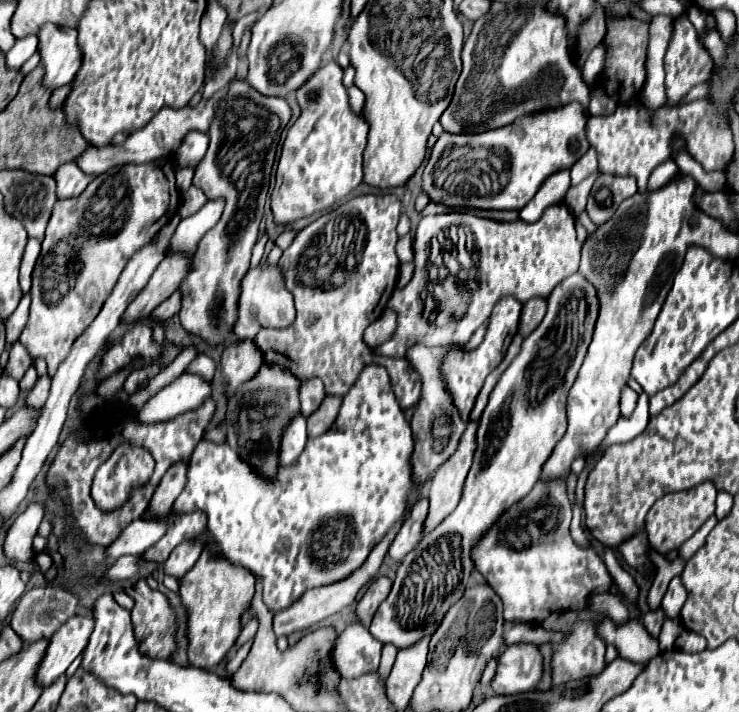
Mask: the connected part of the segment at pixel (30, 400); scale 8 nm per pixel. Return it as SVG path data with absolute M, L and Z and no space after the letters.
M42 377L36 381L34 389L30 391L30 395L26 397L26 405L32 405L32 407L42 407L44 401L48 399L48 393L50 393L50 377Z

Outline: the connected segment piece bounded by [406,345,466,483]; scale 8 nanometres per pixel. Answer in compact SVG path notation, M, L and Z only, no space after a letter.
M414 345L408 349L408 361L410 365L414 365L414 369L422 375L422 399L414 411L412 417L412 433L414 433L414 453L412 453L412 473L414 473L414 481L424 483L426 479L430 479L434 475L434 471L456 451L456 445L466 429L464 421L460 419L458 409L452 405L450 395L444 389L444 381L440 377L440 353L442 347L436 349L428 349L424 345Z

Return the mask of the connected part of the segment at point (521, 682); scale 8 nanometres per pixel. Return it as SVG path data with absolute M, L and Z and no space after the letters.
M512 643L498 659L498 669L492 679L496 695L514 695L534 689L544 671L544 657L534 643Z

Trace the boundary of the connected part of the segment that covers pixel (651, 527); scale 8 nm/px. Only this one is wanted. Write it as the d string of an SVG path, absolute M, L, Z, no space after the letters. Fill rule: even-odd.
M712 481L700 483L688 491L668 493L660 497L660 501L656 501L646 515L646 533L648 533L648 539L652 539L650 541L652 547L664 555L670 553L672 549L678 549L686 539L692 537L692 533L696 533L696 529L710 515L714 515L714 499L716 499L716 487L712 485Z

